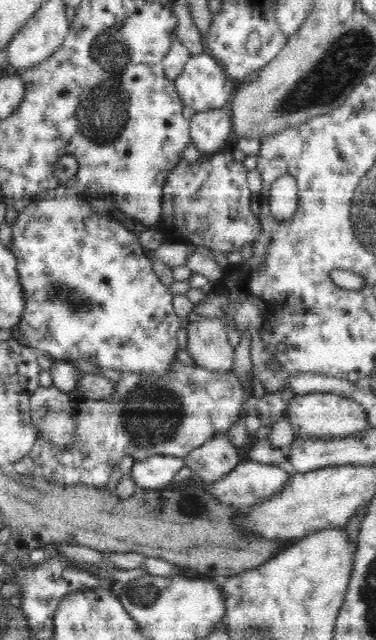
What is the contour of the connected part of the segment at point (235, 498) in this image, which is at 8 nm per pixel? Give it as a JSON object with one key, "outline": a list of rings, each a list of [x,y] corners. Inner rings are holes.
{"outline":[[[246,460],[221,480],[208,485],[208,494],[224,502],[225,506],[246,508],[279,494],[291,476],[281,466]]]}

